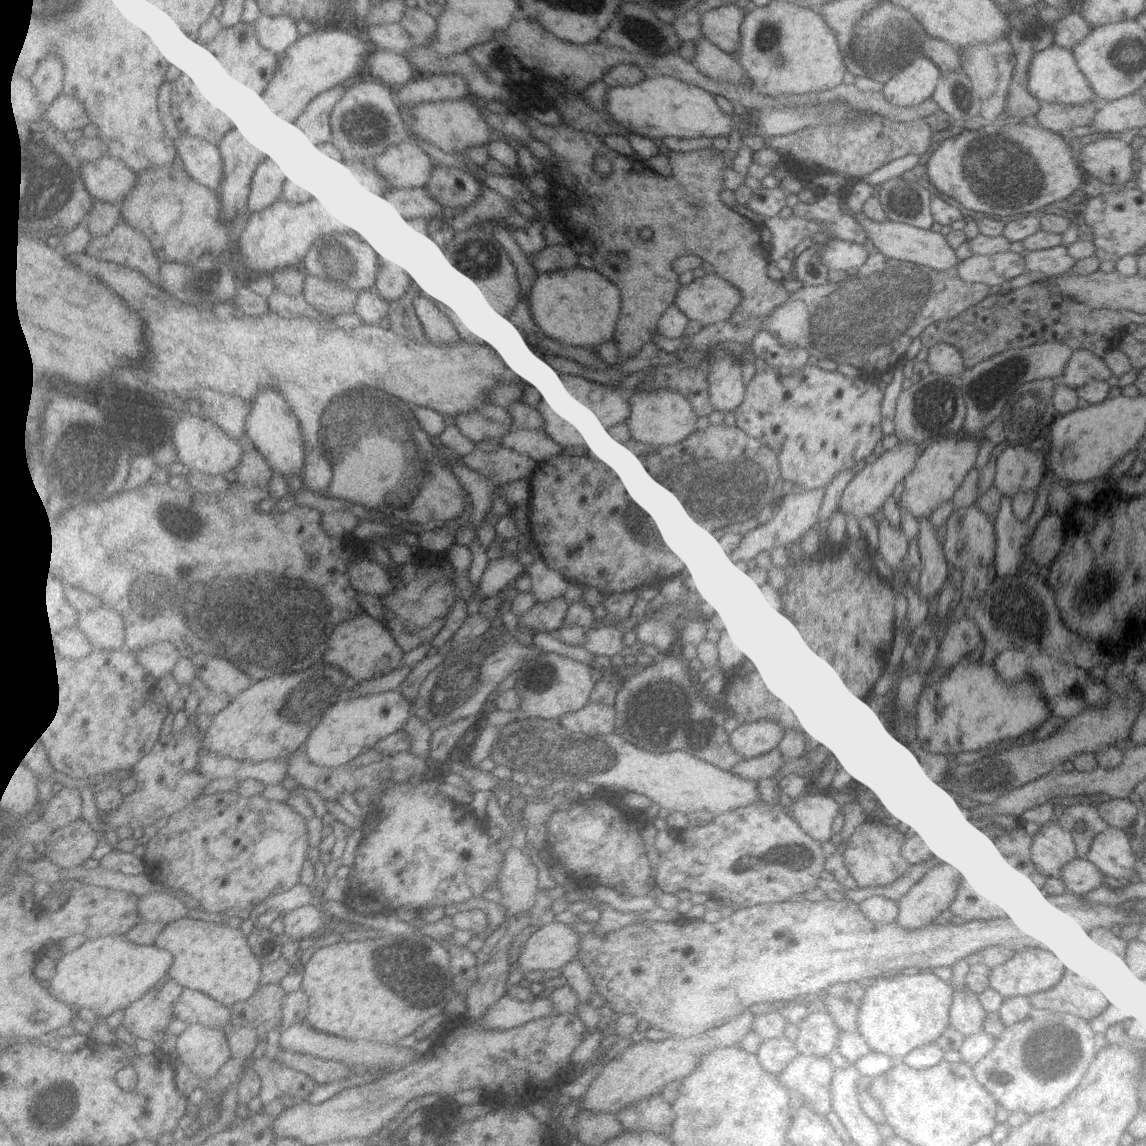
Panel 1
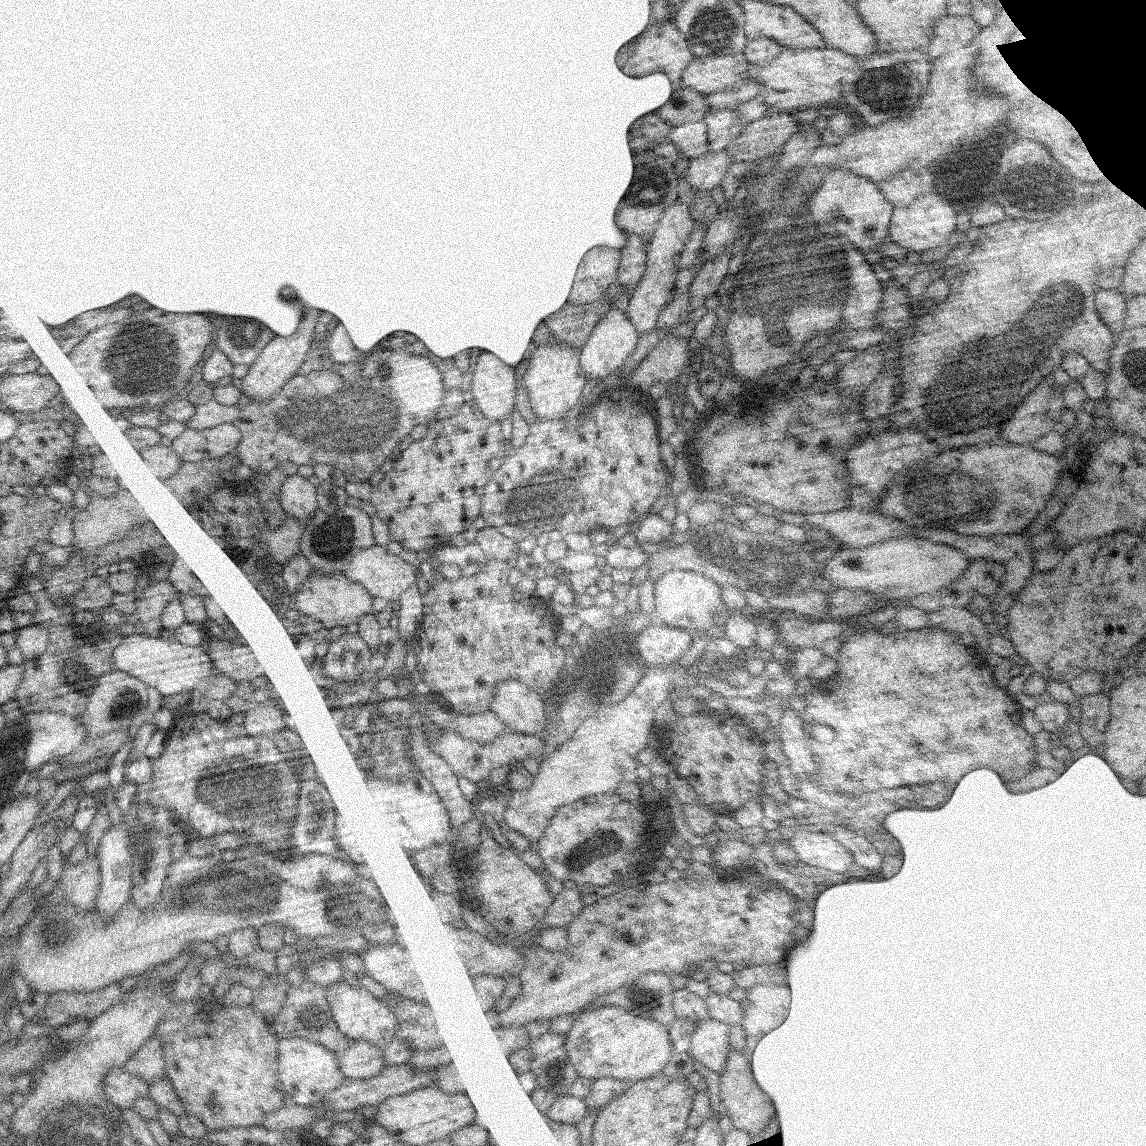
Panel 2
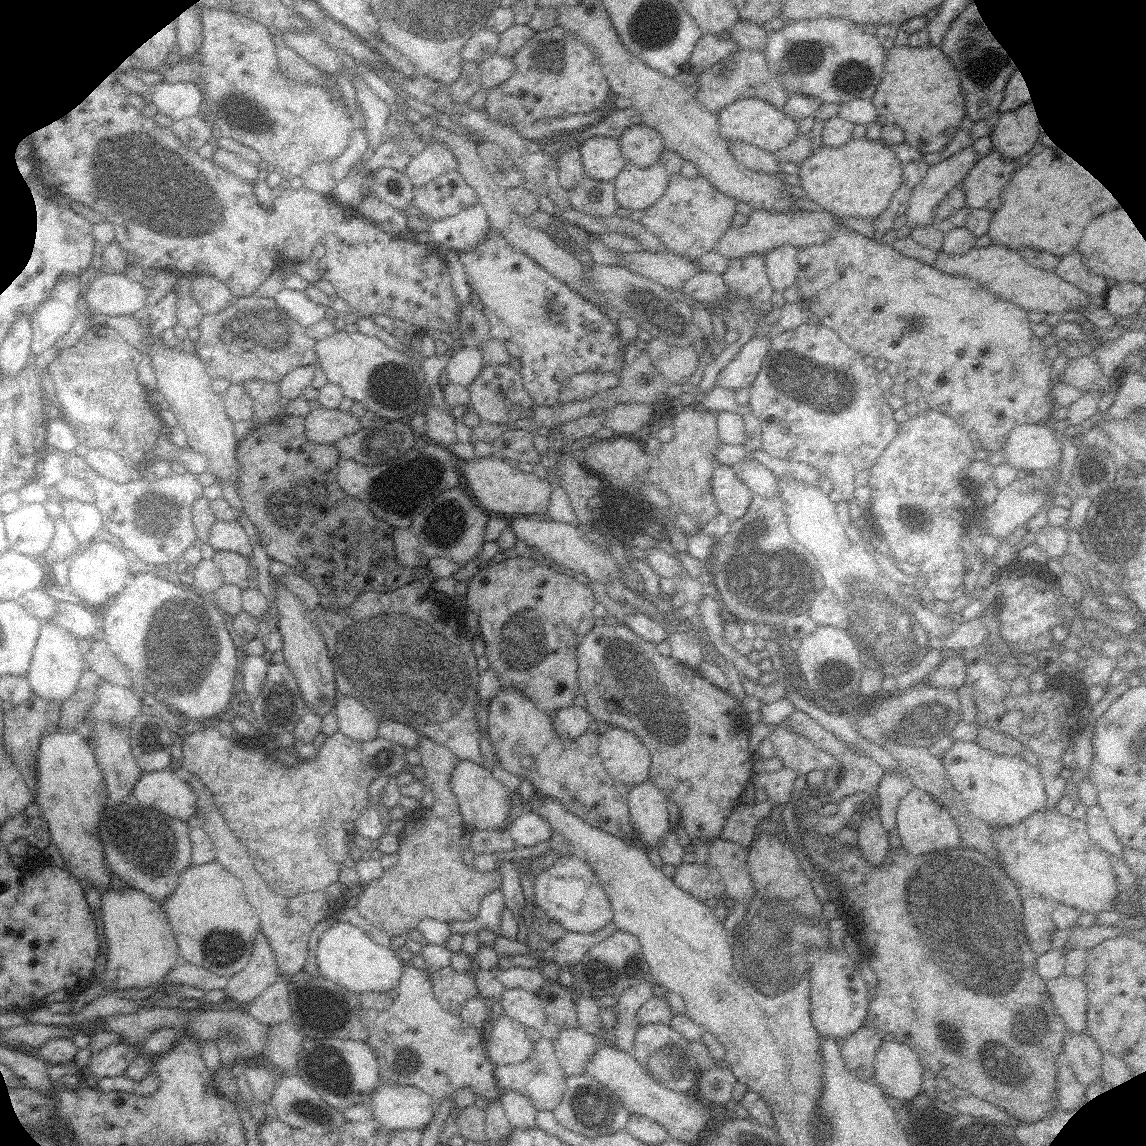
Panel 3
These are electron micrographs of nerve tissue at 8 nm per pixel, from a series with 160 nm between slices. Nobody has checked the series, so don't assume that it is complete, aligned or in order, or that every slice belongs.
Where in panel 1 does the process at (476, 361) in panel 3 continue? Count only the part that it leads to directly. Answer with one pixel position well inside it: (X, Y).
(1010, 546)

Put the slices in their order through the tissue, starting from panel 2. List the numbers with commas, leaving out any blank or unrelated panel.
2, 1, 3

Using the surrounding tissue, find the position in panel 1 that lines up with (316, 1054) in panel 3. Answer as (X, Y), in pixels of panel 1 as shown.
(622, 0)

